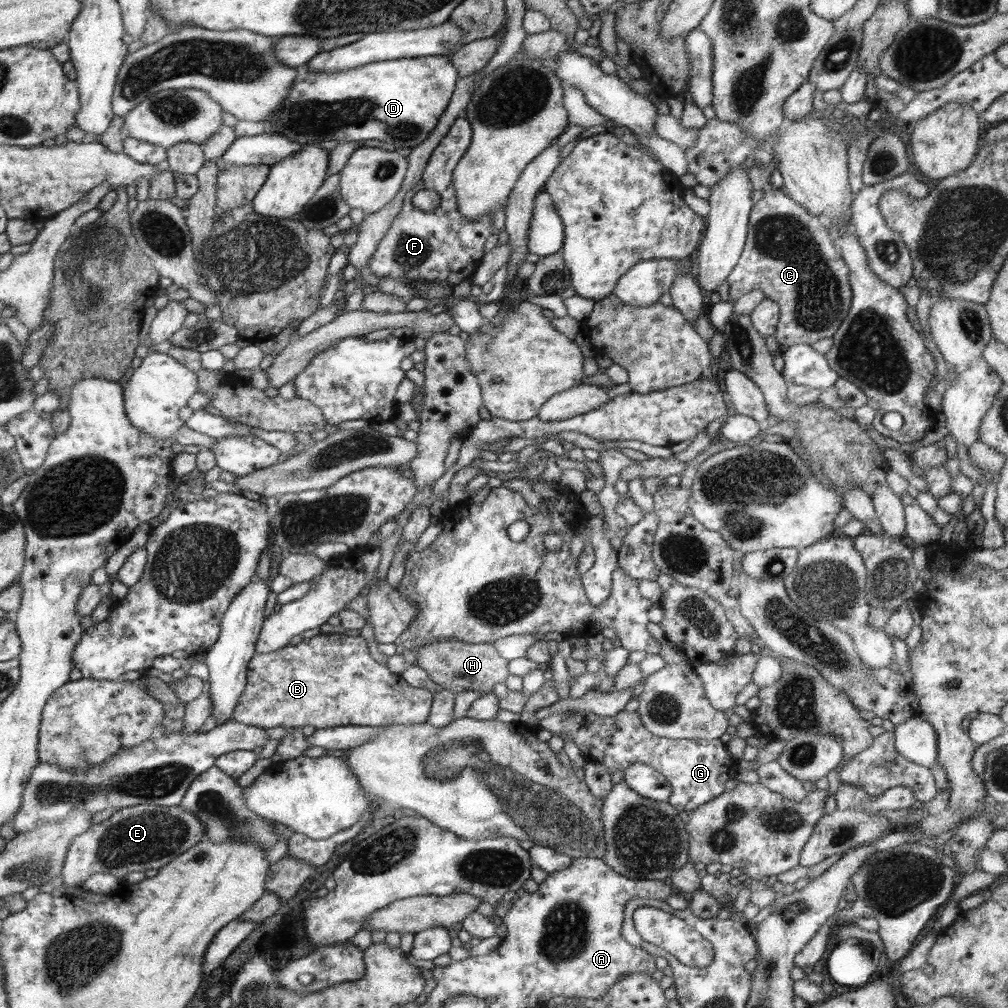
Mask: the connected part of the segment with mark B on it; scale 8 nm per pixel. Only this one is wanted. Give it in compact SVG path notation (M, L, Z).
M320 633L312 639L302 640L296 646L286 646L277 653L256 654L248 668L248 685L233 712L236 722L248 726L261 729L276 726L302 729L304 726L314 726L325 729L336 726L414 725L428 722L432 712L434 692L408 686L400 674L392 674L386 666L380 666L370 656L366 640L358 633L355 636L338 633L338 642L326 642L326 636Z

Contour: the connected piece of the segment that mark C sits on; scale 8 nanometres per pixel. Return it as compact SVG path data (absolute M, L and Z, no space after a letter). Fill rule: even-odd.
M768 179L761 191L761 199L754 204L749 217L749 231L738 264L727 277L730 285L729 301L760 289L765 298L779 306L779 323L775 336L785 348L796 344L812 344L821 338L830 338L849 313L851 305L850 270L840 259L834 247L833 237L822 219L808 213L787 196L785 190L777 189Z

